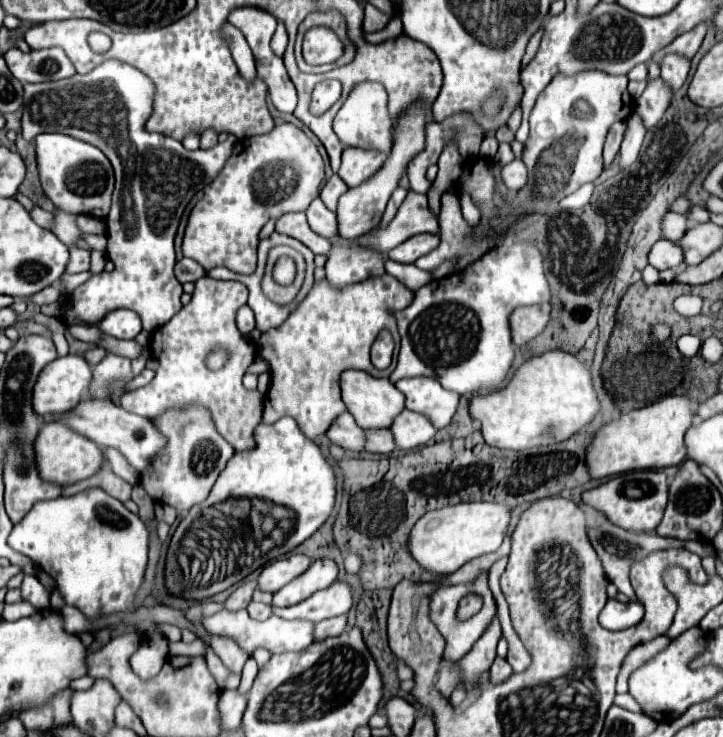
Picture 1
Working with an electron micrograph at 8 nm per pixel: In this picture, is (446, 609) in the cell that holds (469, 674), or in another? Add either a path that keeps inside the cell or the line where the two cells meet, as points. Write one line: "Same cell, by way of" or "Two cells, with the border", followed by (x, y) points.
Two cells, with the border (459, 661), (470, 652), (476, 640), (482, 636), (496, 613)

